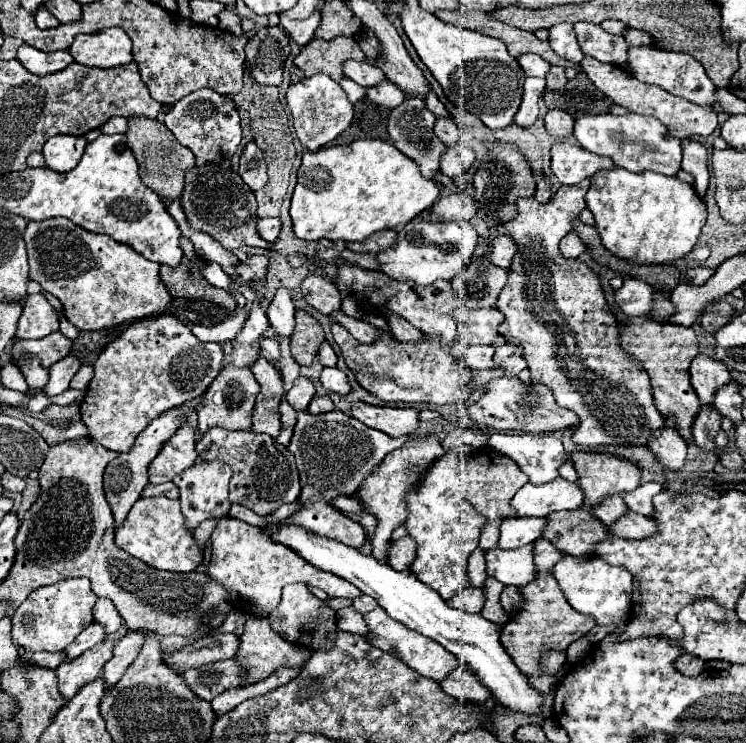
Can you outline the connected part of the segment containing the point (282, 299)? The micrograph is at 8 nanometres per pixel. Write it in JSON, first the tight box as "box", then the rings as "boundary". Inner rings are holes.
{"box":[266,287,294,337],"boundary":[[[280,287],[270,303],[270,307],[266,309],[270,325],[274,327],[274,331],[278,335],[290,337],[294,331],[294,303],[290,297],[290,291],[286,287]]]}

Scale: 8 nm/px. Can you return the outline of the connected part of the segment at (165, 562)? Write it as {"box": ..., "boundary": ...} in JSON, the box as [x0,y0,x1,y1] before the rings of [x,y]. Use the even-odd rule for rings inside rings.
{"box":[114,497,204,573],"boundary":[[[168,497],[138,499],[126,515],[124,523],[116,527],[114,543],[146,565],[162,571],[190,573],[204,561],[204,549],[196,543],[192,531],[186,527],[186,519],[180,511],[180,501],[172,501]]]}

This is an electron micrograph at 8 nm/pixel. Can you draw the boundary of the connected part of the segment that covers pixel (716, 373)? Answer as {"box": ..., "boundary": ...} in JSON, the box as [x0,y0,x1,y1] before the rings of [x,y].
{"box":[690,353,730,403],"boundary":[[[700,353],[692,359],[690,365],[690,383],[702,403],[712,403],[714,393],[730,381],[730,371],[722,361]]]}

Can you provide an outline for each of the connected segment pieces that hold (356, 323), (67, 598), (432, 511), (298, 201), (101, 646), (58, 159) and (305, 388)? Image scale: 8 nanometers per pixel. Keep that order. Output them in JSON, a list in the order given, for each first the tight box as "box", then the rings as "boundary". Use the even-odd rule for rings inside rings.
[{"box":[332,309,380,343],"boundary":[[[338,309],[338,313],[332,313],[332,317],[334,317],[338,323],[342,323],[342,325],[350,331],[350,335],[352,335],[354,339],[358,339],[360,343],[372,343],[372,341],[376,341],[378,333],[380,333],[374,325],[370,325],[370,323],[366,323],[366,321],[362,321],[362,319],[348,317],[348,315],[344,315],[340,309]]]},{"box":[12,579,96,651],"boundary":[[[66,579],[56,585],[40,587],[14,611],[12,617],[12,639],[26,651],[64,651],[90,623],[92,605],[96,595],[90,589],[88,579]]]},{"box":[406,447,486,601],"boundary":[[[460,447],[450,449],[446,455],[436,461],[424,475],[420,489],[408,493],[408,519],[406,531],[418,543],[416,559],[410,565],[410,571],[426,585],[438,585],[442,599],[450,601],[458,591],[470,585],[468,579],[468,557],[478,547],[480,529],[486,519],[480,513],[474,513],[474,507],[464,499],[468,489],[468,479],[460,473],[462,453],[474,449]]]},{"box":[290,139,440,241],"boundary":[[[358,139],[350,145],[322,147],[314,153],[304,153],[302,165],[298,169],[298,185],[292,195],[290,215],[294,223],[294,233],[306,241],[330,239],[330,241],[364,241],[374,231],[394,229],[398,225],[406,225],[418,213],[428,209],[440,195],[438,181],[426,179],[420,173],[418,163],[402,155],[394,145],[382,139]]]},{"box":[56,639,116,699],"boundary":[[[106,639],[106,641],[98,643],[98,645],[94,645],[92,649],[88,649],[86,653],[82,653],[80,657],[60,665],[56,669],[56,673],[58,673],[58,687],[60,687],[62,695],[66,699],[72,699],[74,693],[82,685],[86,685],[88,681],[100,677],[104,663],[112,657],[114,647],[116,647],[116,641]]]},{"box":[42,135,86,173],"boundary":[[[74,135],[50,137],[42,151],[46,159],[46,167],[58,173],[66,173],[74,169],[84,153],[84,147],[86,147],[84,137],[74,137]]]},{"box":[286,377,314,411],"boundary":[[[298,377],[292,385],[292,389],[286,393],[286,401],[296,409],[296,411],[306,411],[308,403],[314,399],[314,385],[308,377]]]}]

